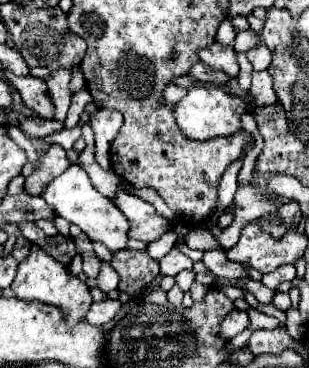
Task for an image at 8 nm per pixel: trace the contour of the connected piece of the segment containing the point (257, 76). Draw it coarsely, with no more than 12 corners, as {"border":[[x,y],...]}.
{"border":[[266,70],[252,72],[252,108],[270,106],[278,100],[272,76]]}

